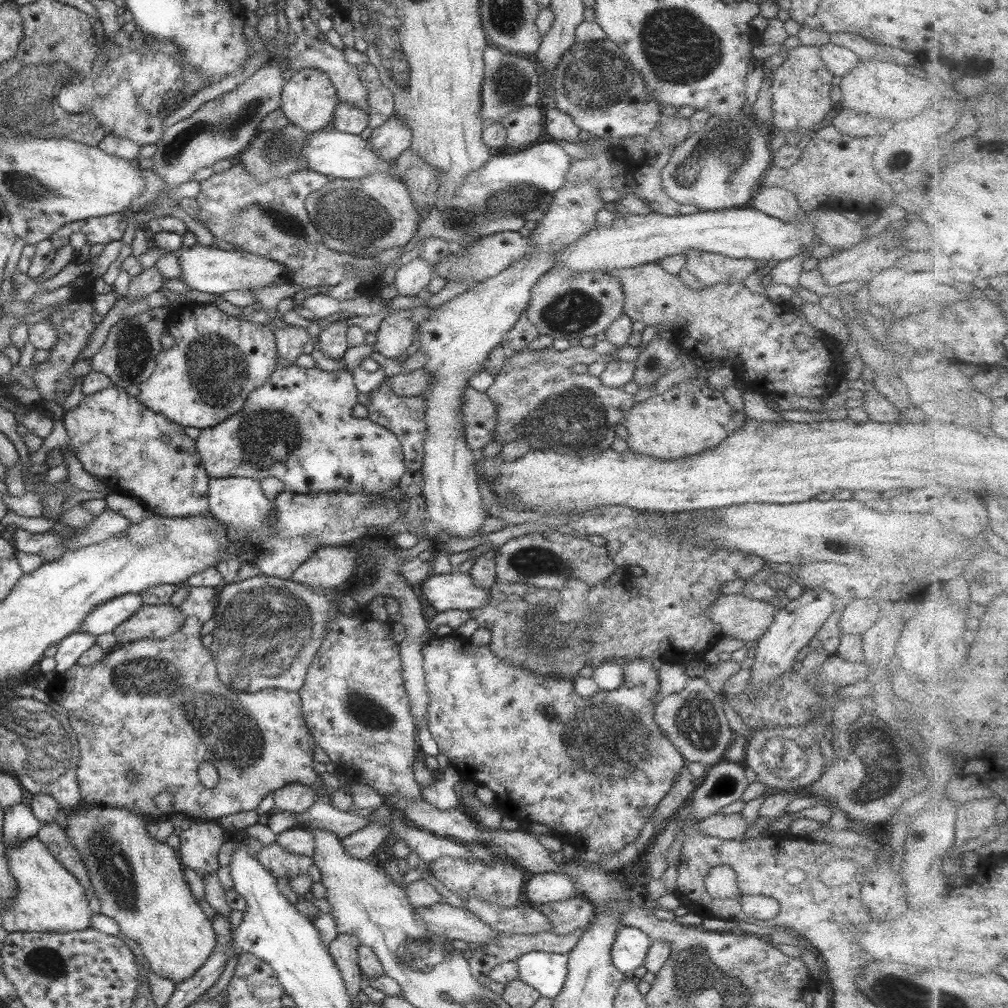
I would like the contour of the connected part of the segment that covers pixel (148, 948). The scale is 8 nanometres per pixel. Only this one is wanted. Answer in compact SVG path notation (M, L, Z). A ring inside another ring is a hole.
M85 804L76 811L67 811L66 819L64 833L86 865L94 895L100 901L100 913L113 918L119 924L121 935L137 942L151 972L168 978L175 985L194 976L216 950L217 935L212 927L213 923L198 905L186 882L184 866L177 851L168 843L150 838L146 816L134 814L126 808Z

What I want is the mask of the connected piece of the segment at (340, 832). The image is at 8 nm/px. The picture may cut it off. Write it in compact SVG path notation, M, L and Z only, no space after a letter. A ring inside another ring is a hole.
M324 797L302 813L279 811L273 815L269 814L267 825L277 835L288 829L316 828L335 832L336 836L342 840L350 833L364 828L371 821L372 816L362 817L356 811L340 811L332 807L330 799Z

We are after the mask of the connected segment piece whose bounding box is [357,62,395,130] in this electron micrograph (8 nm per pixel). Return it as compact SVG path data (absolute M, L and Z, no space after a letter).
M364 62L357 66L360 70L360 80L368 90L368 127L376 129L385 124L395 112L394 94L383 85L378 69L370 62Z

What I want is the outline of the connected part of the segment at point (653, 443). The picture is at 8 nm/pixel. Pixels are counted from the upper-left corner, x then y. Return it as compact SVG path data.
M686 379L667 391L635 403L624 418L629 450L659 460L678 460L700 454L718 446L738 428L744 428L748 417L726 403L723 393L714 389L707 379Z

